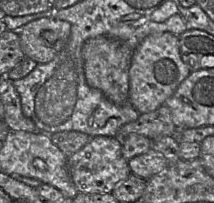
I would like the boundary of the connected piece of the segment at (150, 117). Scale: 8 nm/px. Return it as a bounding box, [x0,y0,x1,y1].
[115,104,177,140]

